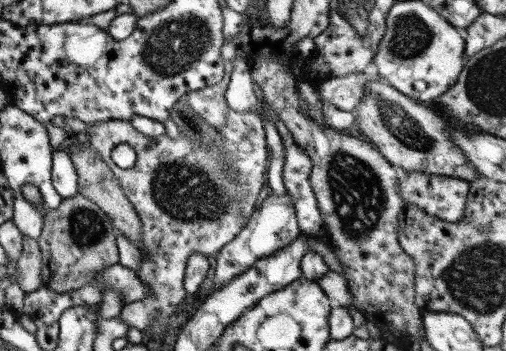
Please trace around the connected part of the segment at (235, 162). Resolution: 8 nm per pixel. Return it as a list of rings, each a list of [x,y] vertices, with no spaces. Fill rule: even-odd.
[[[228,108],[225,125],[218,130],[224,140],[213,148],[199,148],[180,135],[175,140],[165,135],[150,138],[141,135],[131,122],[123,120],[87,125],[88,131],[79,137],[95,150],[96,156],[117,179],[141,223],[147,258],[135,272],[139,280],[151,288],[151,296],[124,304],[117,314],[129,327],[141,330],[151,324],[153,317],[168,318],[188,294],[182,286],[188,256],[193,252],[209,256],[228,244],[243,228],[255,204],[266,192],[270,152],[265,143],[262,120],[257,112],[236,113]],[[118,144],[127,144],[135,151],[133,167],[121,169],[112,162],[110,152]],[[225,165],[228,168],[223,171]]]

